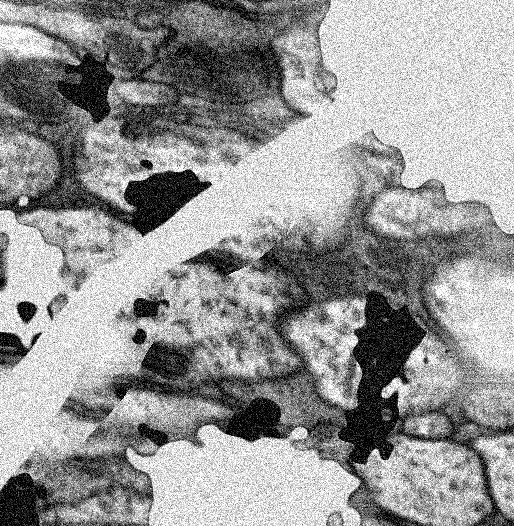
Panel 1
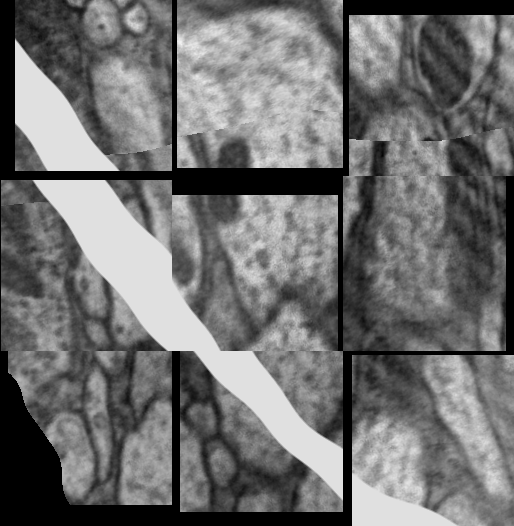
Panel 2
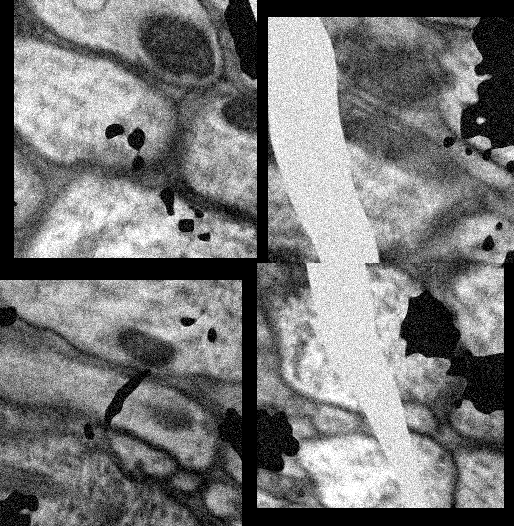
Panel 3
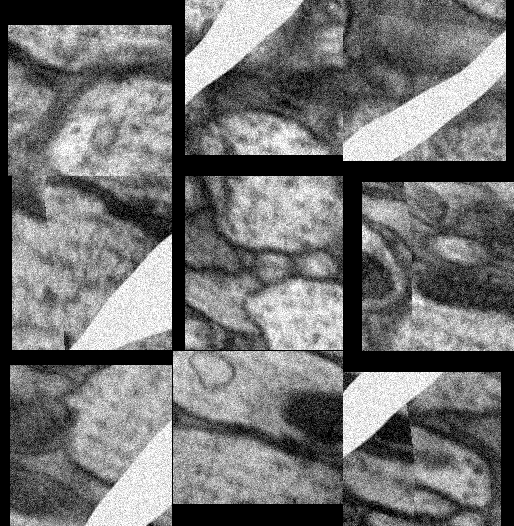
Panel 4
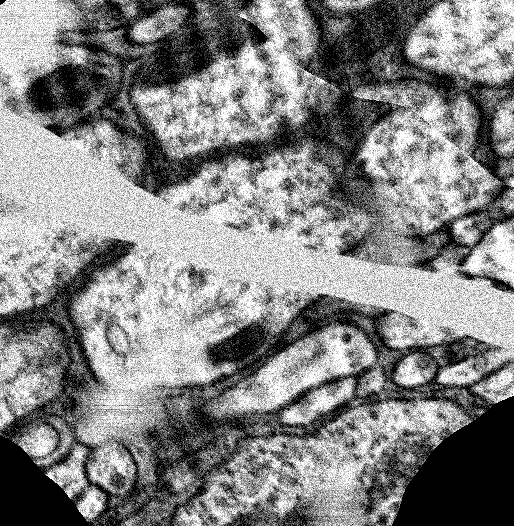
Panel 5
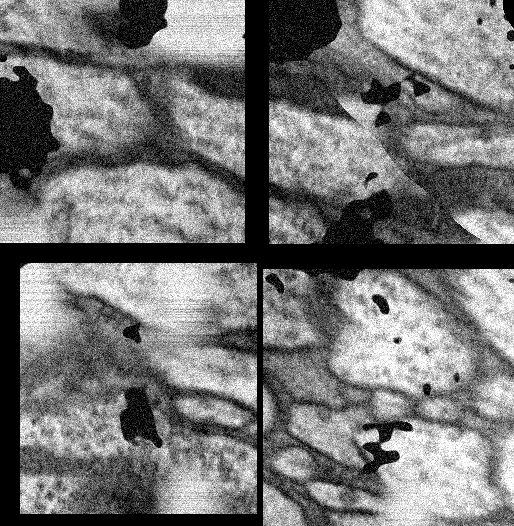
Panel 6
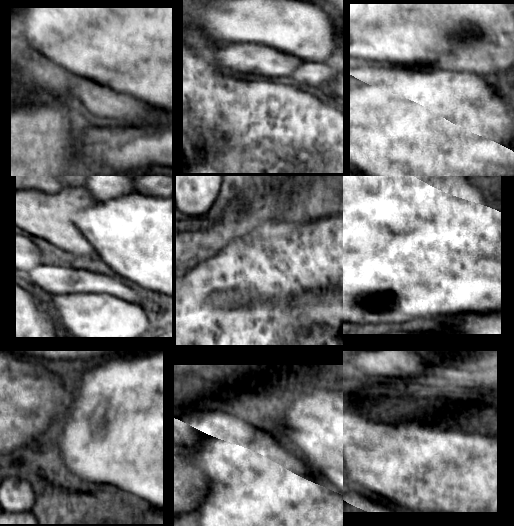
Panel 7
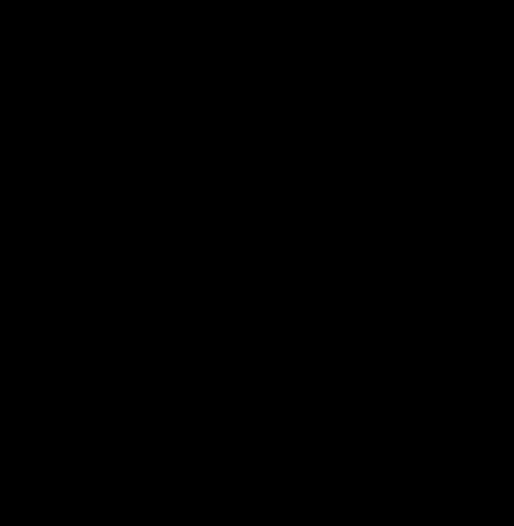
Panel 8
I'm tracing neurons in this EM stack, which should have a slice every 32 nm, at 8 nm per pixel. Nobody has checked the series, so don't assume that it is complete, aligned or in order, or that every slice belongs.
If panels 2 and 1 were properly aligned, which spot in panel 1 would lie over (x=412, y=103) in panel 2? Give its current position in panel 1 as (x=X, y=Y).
(x=83, y=135)

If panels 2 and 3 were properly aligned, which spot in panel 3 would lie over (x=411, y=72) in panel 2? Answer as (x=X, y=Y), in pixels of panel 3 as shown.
(x=170, y=87)

